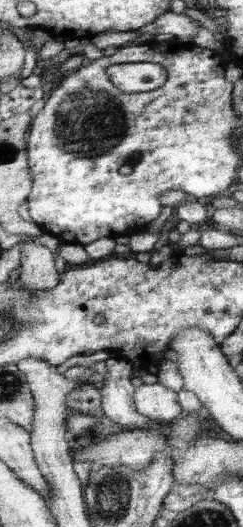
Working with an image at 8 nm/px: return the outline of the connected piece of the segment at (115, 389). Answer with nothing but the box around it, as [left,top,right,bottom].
[100,358,155,429]

